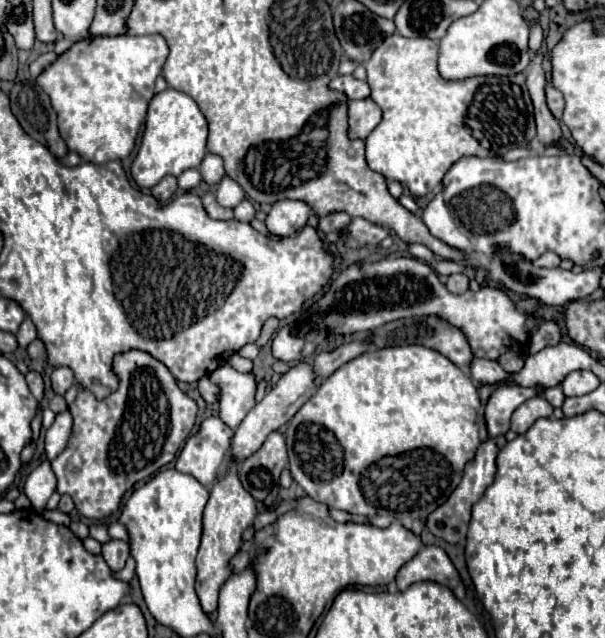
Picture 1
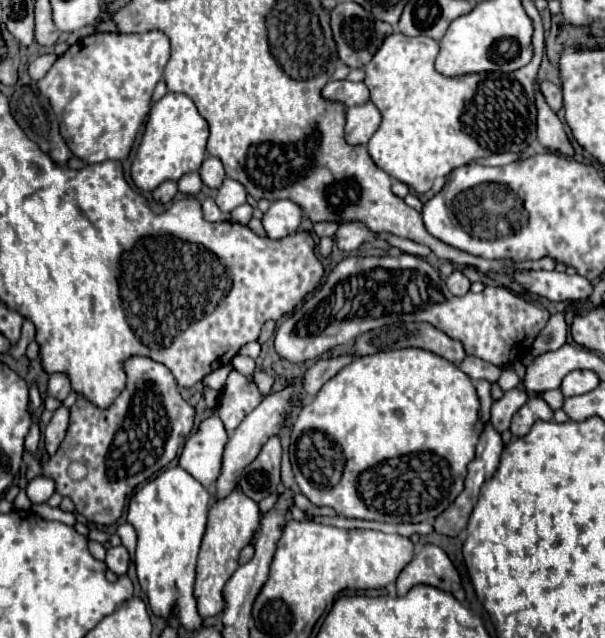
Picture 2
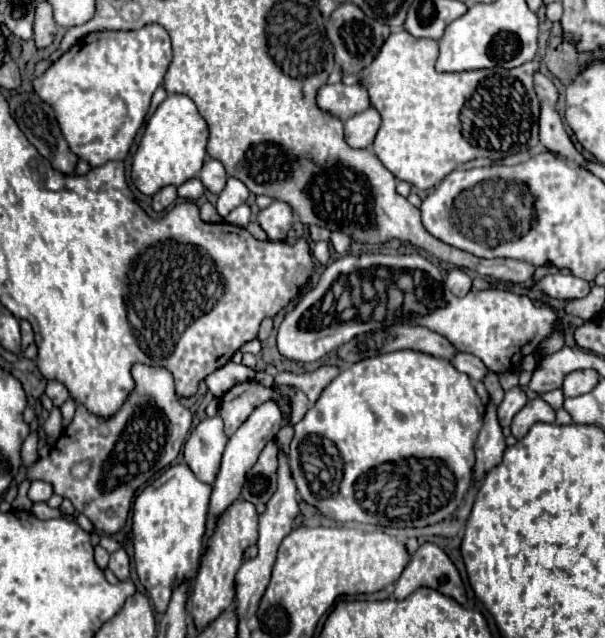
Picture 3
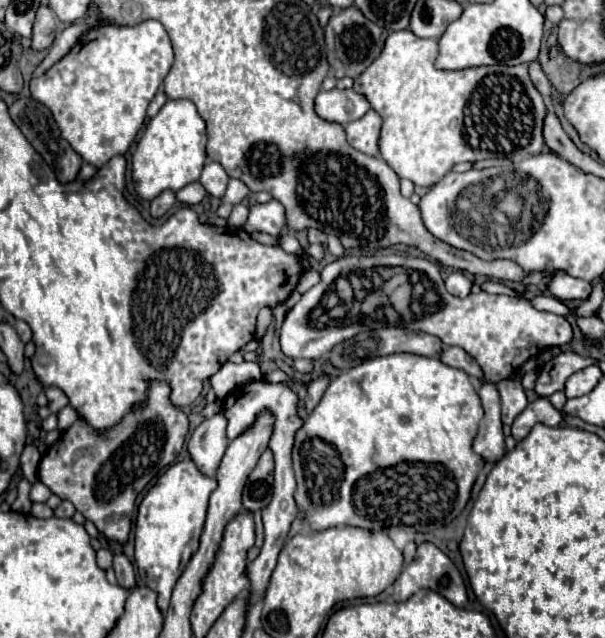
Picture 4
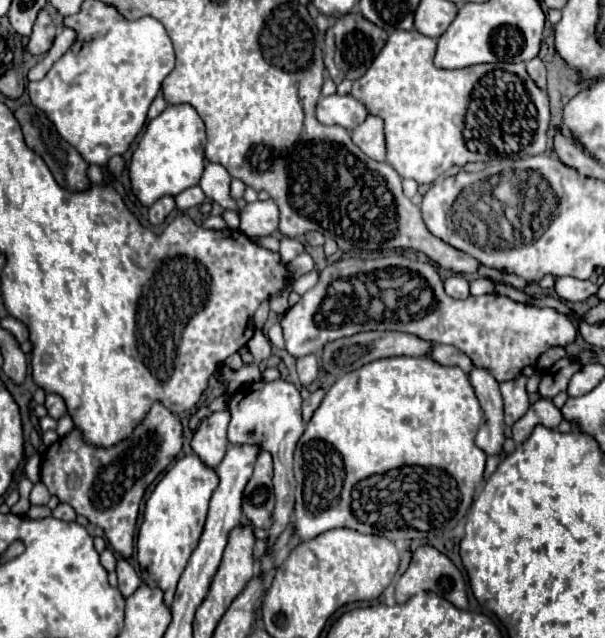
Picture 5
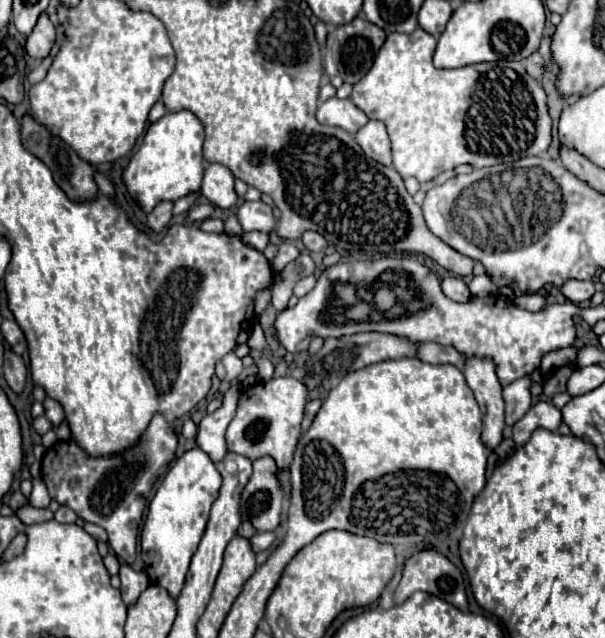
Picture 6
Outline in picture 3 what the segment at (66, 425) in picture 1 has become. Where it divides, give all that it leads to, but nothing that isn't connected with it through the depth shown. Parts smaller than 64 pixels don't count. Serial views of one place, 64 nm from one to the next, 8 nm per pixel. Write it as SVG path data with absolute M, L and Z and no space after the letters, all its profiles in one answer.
M52 408L48 420L44 422L44 432L46 432L50 444L60 436L60 432L62 432L62 416L60 416L58 408Z

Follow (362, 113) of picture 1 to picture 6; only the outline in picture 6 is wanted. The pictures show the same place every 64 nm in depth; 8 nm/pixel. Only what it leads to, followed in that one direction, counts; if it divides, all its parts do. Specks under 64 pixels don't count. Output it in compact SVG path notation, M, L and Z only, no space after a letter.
M370 120L364 128L360 128L360 132L354 138L368 158L384 166L392 166L392 148L384 124L380 124L378 120Z

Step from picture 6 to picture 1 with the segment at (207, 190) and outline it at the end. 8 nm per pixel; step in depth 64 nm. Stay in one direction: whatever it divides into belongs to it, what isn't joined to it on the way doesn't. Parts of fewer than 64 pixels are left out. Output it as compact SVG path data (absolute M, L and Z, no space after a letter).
M206 154L206 158L202 160L198 170L202 174L202 180L210 186L216 186L224 178L224 164L222 164L220 156L216 156L216 154Z

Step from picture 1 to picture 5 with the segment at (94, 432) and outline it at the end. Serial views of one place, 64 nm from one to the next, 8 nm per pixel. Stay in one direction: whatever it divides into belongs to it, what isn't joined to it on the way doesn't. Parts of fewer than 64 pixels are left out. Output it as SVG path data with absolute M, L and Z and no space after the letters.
M154 404L148 416L134 428L132 436L112 448L90 446L78 430L72 430L46 450L40 476L52 496L70 504L76 514L86 516L88 522L100 526L108 544L128 560L134 552L134 530L144 492L180 450L182 424L178 416L162 404Z

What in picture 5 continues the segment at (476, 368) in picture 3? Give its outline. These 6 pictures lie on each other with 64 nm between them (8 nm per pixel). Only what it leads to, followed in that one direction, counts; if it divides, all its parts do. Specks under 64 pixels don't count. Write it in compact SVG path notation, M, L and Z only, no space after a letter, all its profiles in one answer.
M434 344L430 354L428 354L434 362L442 364L442 366L460 366L464 372L470 372L474 368L472 360L468 360L468 356L464 356L464 352L460 352L454 346L444 346L444 344Z

